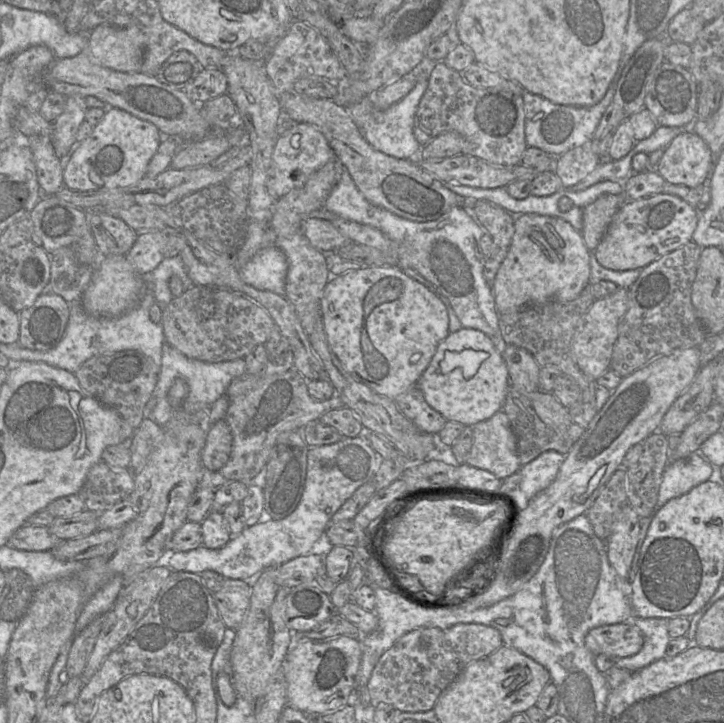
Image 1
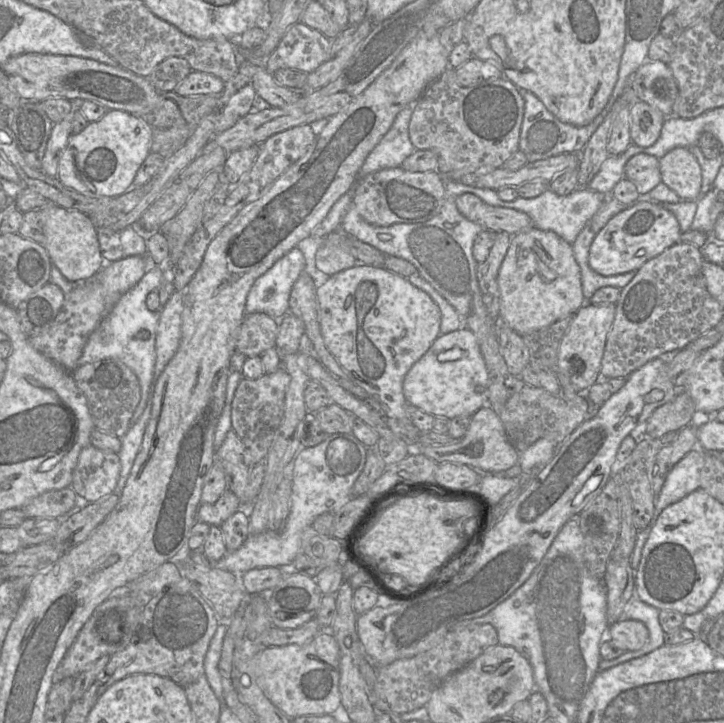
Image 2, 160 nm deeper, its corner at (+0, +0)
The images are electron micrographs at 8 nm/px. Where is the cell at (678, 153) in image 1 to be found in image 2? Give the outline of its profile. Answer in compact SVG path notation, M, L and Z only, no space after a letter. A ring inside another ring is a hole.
M677 147L659 159L662 182L682 201L697 201L701 191L701 168L689 148Z

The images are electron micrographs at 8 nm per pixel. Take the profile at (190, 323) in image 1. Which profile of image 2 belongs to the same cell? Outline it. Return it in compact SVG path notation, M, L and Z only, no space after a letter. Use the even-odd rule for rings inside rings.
M263 313L246 314L240 326L236 352L247 357L261 356L266 350L276 347L279 319Z

